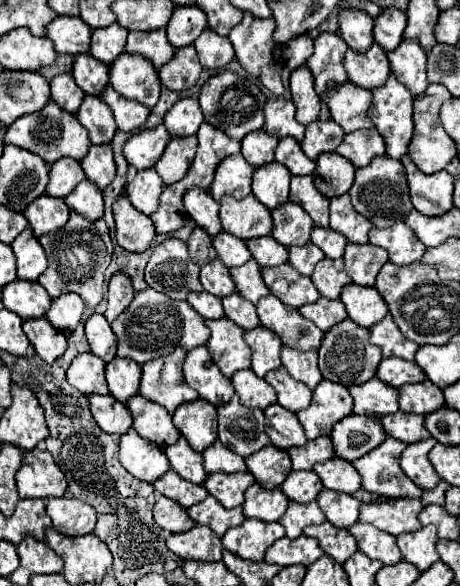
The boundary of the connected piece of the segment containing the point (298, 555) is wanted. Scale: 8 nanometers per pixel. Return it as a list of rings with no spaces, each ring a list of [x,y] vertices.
[[[301,535],[297,539],[279,539],[275,545],[271,545],[267,549],[267,555],[265,555],[265,561],[267,563],[277,563],[281,567],[287,567],[287,565],[311,565],[315,563],[319,557],[323,555],[323,549],[319,545],[319,541],[315,541],[313,537],[307,537],[307,535]]]

